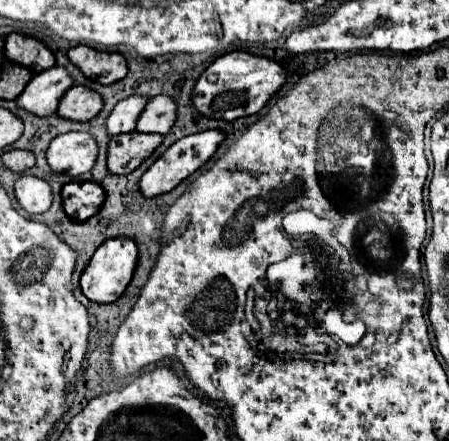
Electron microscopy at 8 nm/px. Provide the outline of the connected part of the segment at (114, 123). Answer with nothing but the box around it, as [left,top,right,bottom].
[107,95,149,135]

